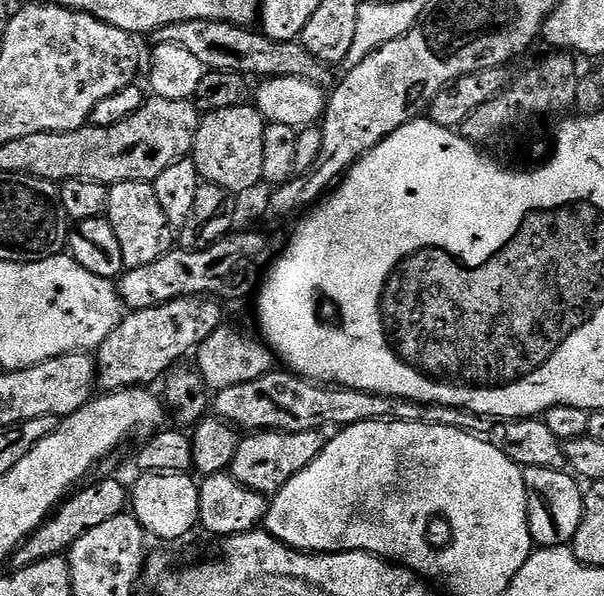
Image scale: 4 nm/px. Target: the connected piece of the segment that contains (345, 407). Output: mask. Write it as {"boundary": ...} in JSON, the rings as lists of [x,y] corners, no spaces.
{"boundary":[[[273,370],[254,382],[242,382],[242,386],[230,386],[230,390],[215,393],[214,412],[224,423],[248,434],[315,432],[325,430],[324,428],[331,424],[333,429],[339,430],[358,422],[383,420],[450,426],[494,446],[494,450],[502,450],[506,458],[510,458],[524,470],[560,470],[566,464],[562,442],[550,431],[550,426],[544,424],[543,419],[498,420],[495,416],[479,416],[473,412],[465,412],[462,408],[447,408],[441,404],[416,404],[412,400],[396,400],[392,396],[379,396],[353,388],[313,384],[312,381],[304,380],[287,370]]]}

